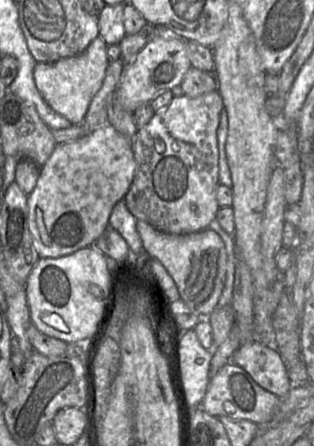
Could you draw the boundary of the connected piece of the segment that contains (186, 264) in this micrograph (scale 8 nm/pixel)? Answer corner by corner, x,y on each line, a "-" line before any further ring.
137,219
136,228
145,251
151,259
158,260
173,278
181,300
199,316
208,317
216,308
226,281
227,254
219,234
208,227
198,232
173,235
162,232
140,219

